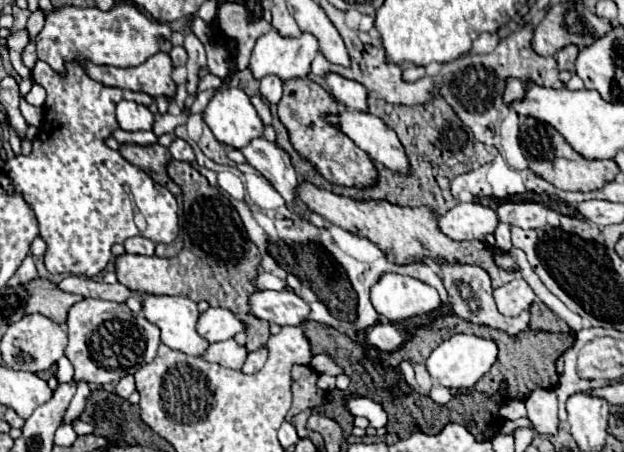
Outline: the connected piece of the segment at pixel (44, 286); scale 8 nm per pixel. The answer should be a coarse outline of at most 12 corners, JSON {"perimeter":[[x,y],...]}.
{"perimeter":[[47,279],[25,285],[31,295],[27,313],[41,313],[59,323],[67,309],[83,301],[55,289]]}

